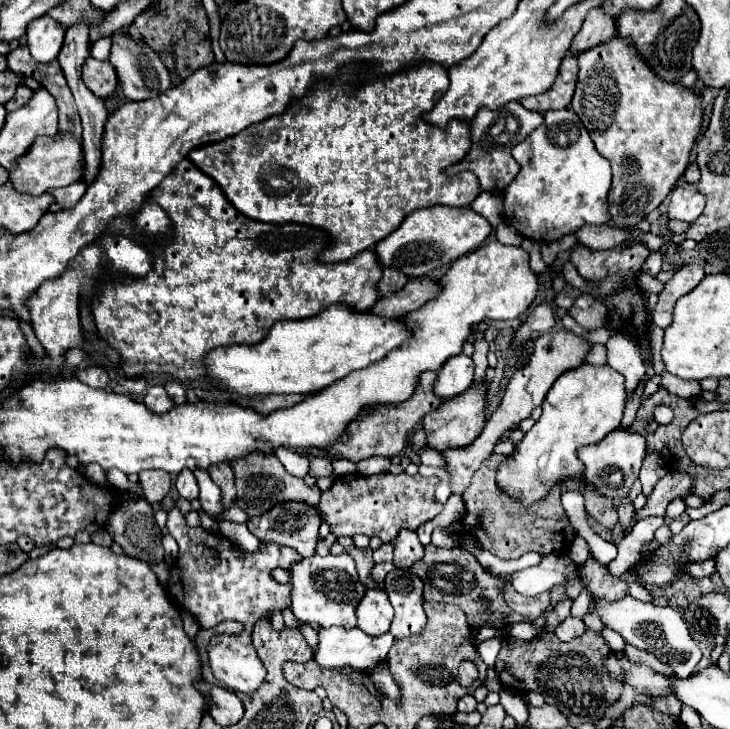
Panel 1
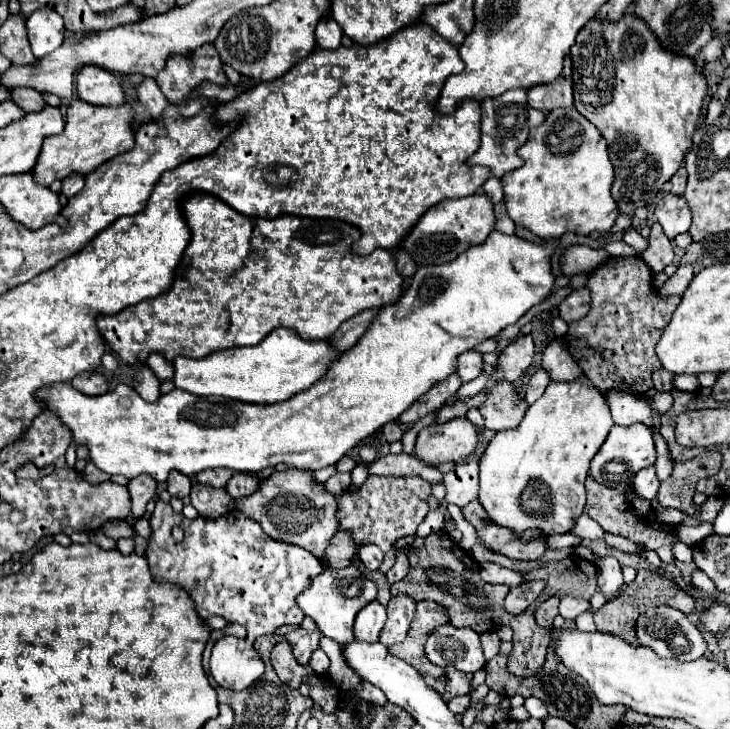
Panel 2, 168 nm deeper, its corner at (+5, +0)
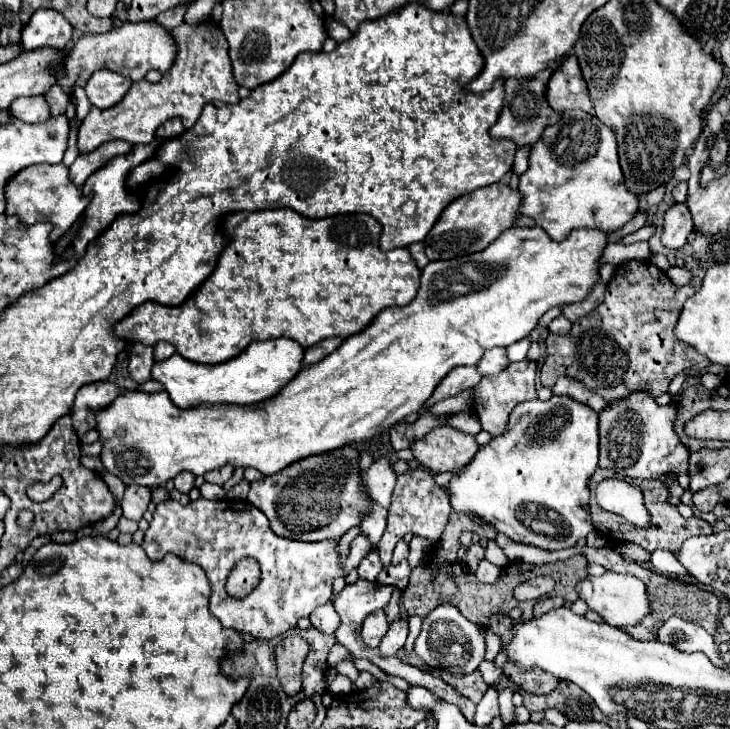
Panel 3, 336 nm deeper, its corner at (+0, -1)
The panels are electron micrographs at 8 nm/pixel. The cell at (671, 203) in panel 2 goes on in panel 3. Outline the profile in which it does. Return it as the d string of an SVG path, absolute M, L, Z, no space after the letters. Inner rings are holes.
M674 204L664 214L662 244L666 248L682 248L692 230L694 230L694 224L692 224L692 216L690 216L688 206L686 204Z

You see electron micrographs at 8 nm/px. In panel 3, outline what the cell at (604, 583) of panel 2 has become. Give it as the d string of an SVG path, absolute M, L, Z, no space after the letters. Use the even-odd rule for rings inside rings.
M606 572L602 576L588 576L582 582L578 582L578 592L580 598L594 610L598 612L606 624L612 624L616 628L624 628L630 624L640 622L644 616L650 614L650 602L646 598L646 586L642 580L630 576L630 574L616 574L616 572Z

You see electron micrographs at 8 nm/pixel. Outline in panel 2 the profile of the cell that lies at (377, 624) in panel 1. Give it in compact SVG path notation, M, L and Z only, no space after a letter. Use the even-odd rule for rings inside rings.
M379 601L369 603L365 609L357 613L355 619L355 639L365 643L377 643L379 633L387 621L385 607Z

